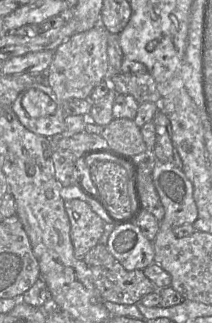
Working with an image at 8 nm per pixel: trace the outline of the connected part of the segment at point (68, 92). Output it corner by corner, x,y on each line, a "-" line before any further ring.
102,26
73,34
54,51
54,58
45,73
45,82
62,101
88,99
92,90
111,75
108,60
108,33

